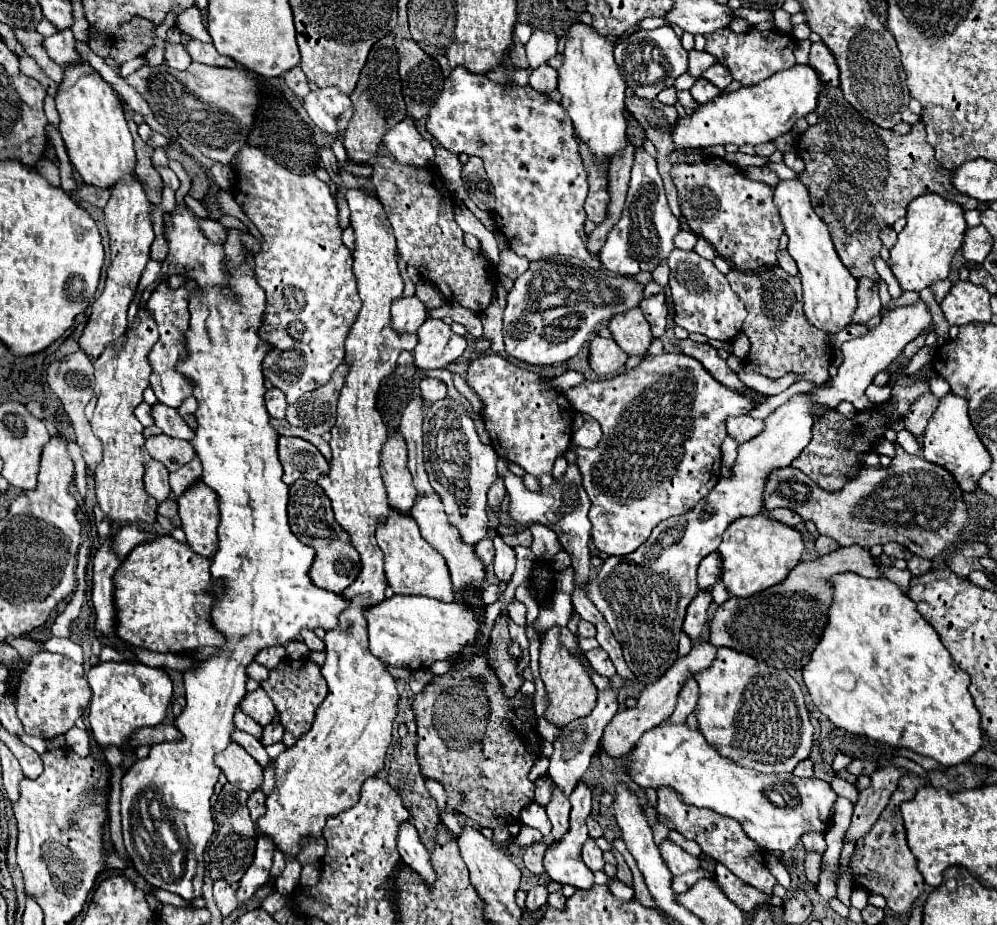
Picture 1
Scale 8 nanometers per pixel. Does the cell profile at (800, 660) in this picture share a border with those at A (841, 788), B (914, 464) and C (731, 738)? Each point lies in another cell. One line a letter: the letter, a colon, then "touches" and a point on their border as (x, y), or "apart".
A: apart
B: touches (855, 544)
C: touches (752, 657)

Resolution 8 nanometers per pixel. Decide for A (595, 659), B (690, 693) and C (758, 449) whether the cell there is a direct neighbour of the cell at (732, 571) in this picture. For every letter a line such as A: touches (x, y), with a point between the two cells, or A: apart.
A: apart
B: apart
C: touches (732, 521)

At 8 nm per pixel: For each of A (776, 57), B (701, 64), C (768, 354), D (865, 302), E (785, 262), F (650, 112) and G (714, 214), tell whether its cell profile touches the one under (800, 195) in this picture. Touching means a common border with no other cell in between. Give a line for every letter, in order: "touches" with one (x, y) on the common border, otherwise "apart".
A: apart
B: apart
C: touches (803, 312)
D: touches (856, 300)
E: touches (794, 260)
F: apart
G: touches (778, 210)

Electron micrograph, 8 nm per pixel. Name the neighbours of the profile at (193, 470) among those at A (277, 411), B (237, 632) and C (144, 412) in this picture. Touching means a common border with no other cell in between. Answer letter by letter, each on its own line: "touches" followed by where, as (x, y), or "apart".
A: apart
B: touches (201, 466)
C: apart

